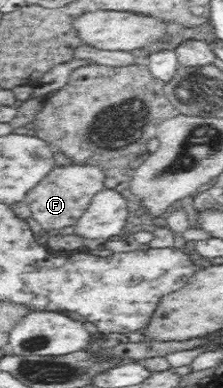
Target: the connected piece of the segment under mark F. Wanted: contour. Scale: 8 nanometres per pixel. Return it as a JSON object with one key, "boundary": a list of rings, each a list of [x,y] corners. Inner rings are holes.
{"boundary":[[[72,161],[69,166],[55,166],[51,172],[47,172],[43,180],[27,191],[23,202],[29,207],[32,218],[46,232],[59,230],[77,225],[79,218],[87,212],[93,197],[106,189],[103,182],[105,182],[105,174],[101,165]]]}

